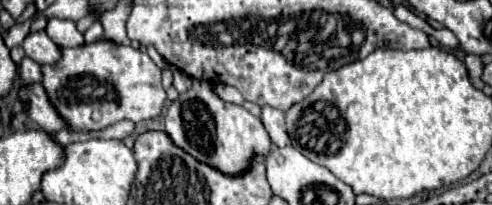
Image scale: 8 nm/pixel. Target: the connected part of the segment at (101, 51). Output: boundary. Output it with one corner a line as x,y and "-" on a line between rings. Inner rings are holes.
112,41
62,49
62,59
54,65
42,65
42,75
42,85
50,101
68,121
68,127
76,131
98,131
122,119
134,123
152,119
162,113
166,101
166,91
160,83
160,67
148,53

